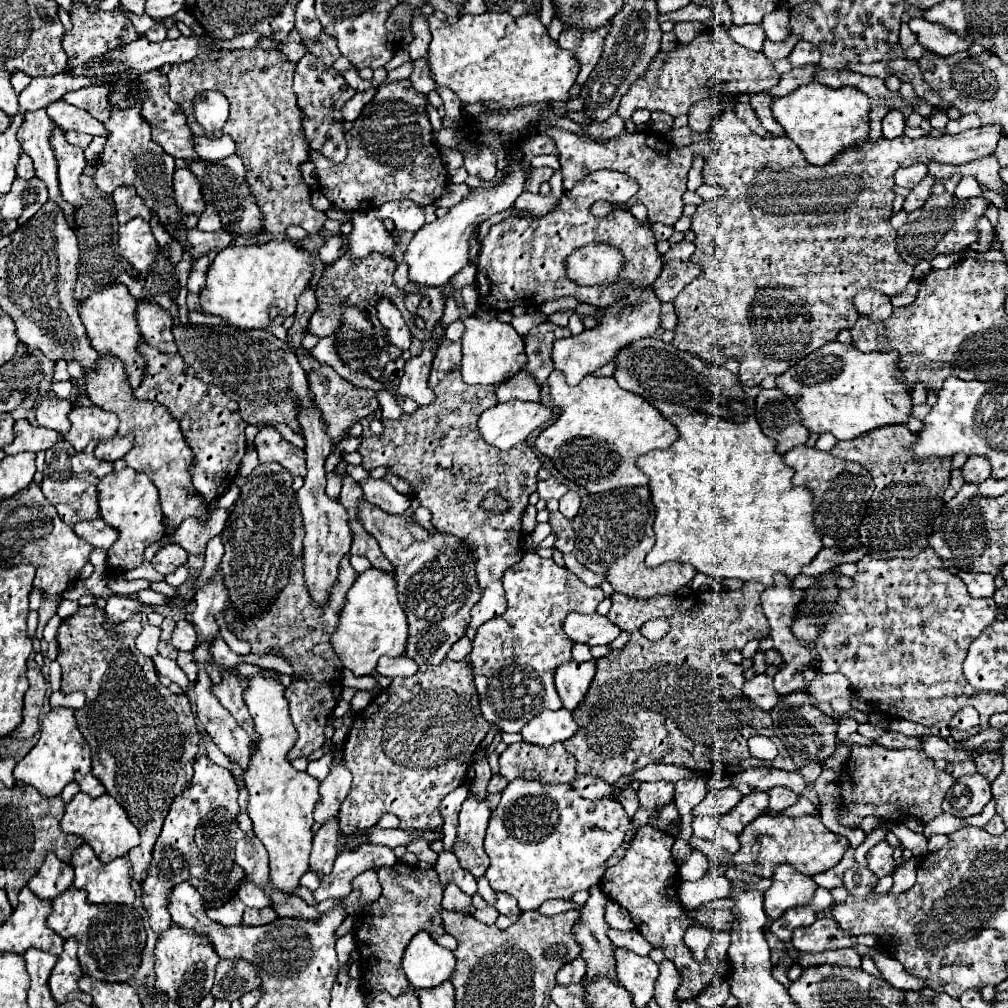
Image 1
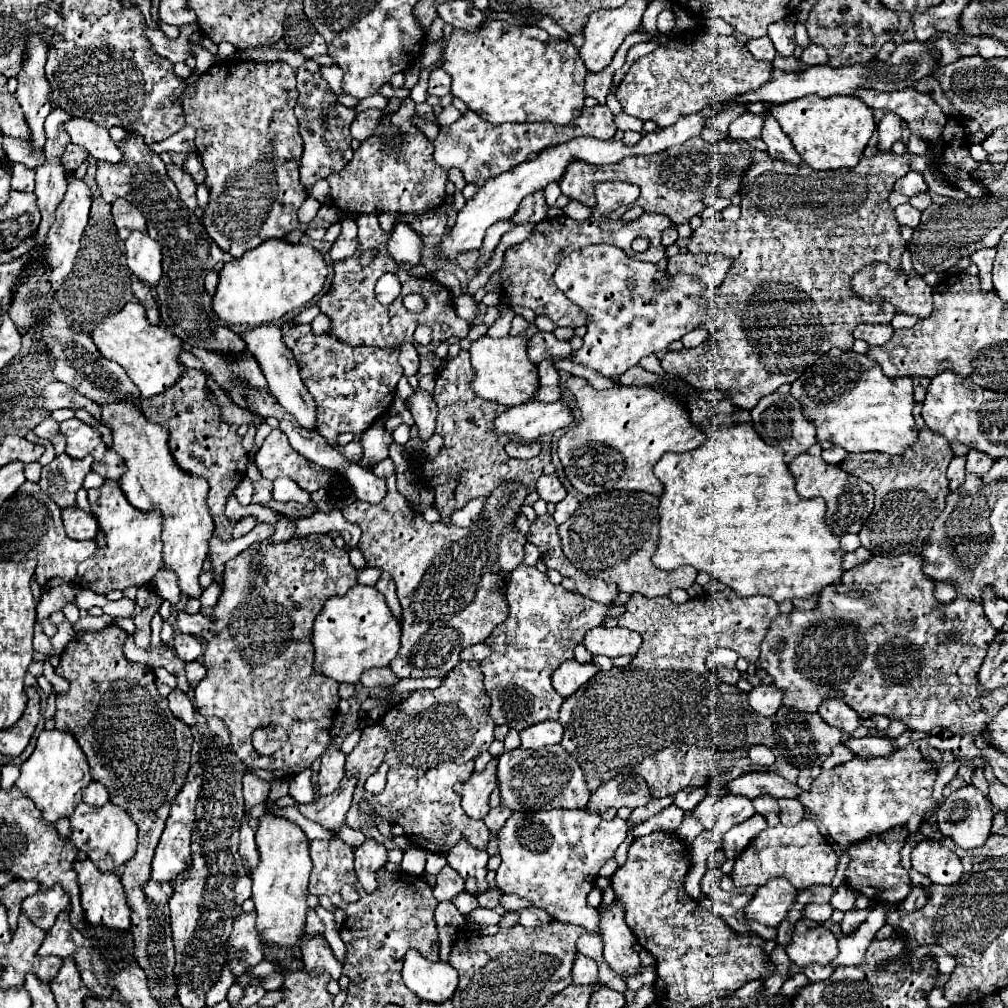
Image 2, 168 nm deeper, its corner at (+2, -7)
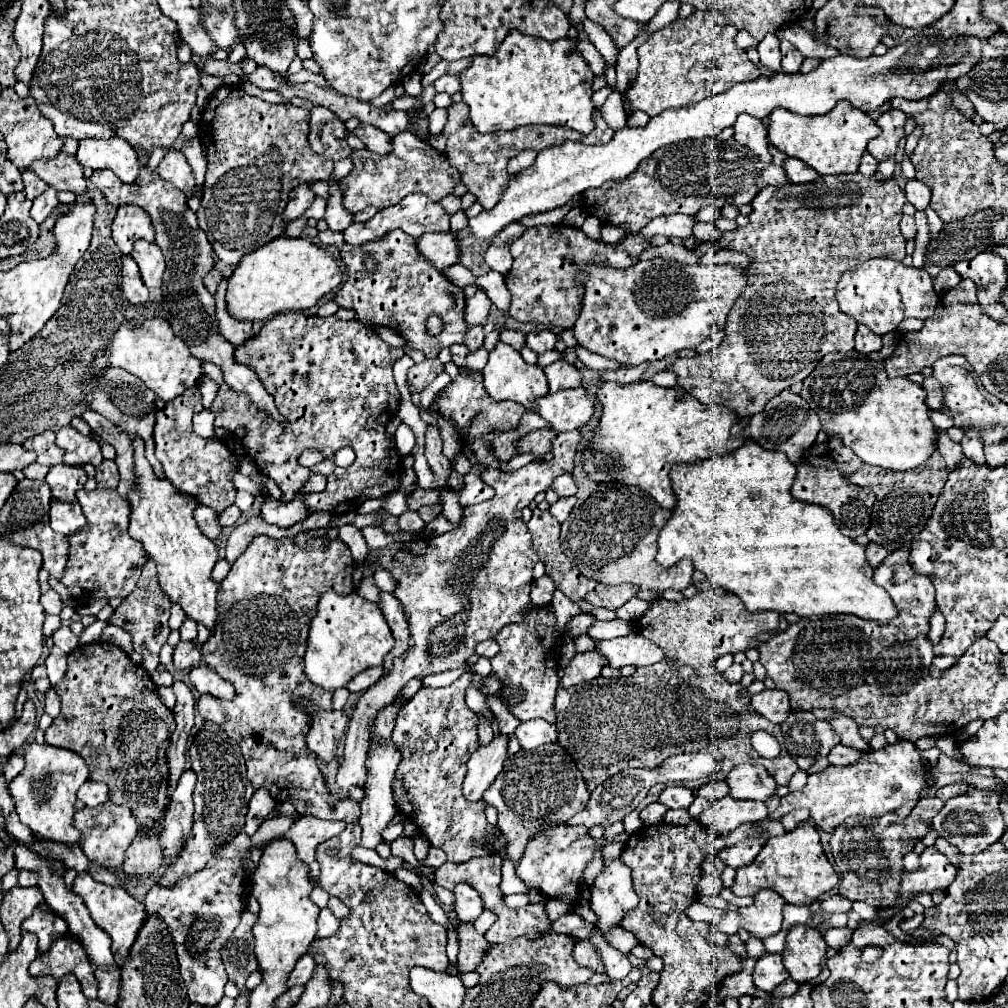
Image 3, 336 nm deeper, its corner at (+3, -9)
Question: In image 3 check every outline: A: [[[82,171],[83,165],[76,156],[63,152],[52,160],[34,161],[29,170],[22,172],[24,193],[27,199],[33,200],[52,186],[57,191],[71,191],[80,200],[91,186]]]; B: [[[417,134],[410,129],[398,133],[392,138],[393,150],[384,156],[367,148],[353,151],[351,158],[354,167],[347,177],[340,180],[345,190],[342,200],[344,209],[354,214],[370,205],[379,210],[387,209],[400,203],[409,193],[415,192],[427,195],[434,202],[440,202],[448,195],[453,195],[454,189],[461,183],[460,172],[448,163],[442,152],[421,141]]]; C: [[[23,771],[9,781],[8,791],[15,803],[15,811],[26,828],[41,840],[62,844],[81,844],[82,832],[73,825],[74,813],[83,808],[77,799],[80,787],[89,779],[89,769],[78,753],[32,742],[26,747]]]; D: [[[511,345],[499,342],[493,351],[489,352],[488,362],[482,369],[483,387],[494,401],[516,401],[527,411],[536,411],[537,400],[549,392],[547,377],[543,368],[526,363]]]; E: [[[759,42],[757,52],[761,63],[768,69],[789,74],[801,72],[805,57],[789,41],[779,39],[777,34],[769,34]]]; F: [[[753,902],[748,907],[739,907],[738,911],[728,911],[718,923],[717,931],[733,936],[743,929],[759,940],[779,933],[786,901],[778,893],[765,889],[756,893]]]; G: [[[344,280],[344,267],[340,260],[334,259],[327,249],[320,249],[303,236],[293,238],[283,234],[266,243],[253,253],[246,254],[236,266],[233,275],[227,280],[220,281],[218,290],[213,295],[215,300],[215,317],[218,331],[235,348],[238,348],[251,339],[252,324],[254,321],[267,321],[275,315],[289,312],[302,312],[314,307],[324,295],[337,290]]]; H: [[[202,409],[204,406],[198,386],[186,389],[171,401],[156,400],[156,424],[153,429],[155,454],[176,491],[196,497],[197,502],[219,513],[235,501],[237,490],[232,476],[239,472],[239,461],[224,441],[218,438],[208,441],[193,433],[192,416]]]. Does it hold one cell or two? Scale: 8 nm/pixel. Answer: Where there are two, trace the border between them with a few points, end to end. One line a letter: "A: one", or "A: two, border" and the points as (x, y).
A: two, border (28, 170), (35, 172), (49, 185)
B: one
C: one
D: one
E: two, border (781, 39), (779, 43), (781, 71)
F: one
G: two, border (228, 280), (225, 293), (227, 310), (237, 318), (252, 322)
H: one

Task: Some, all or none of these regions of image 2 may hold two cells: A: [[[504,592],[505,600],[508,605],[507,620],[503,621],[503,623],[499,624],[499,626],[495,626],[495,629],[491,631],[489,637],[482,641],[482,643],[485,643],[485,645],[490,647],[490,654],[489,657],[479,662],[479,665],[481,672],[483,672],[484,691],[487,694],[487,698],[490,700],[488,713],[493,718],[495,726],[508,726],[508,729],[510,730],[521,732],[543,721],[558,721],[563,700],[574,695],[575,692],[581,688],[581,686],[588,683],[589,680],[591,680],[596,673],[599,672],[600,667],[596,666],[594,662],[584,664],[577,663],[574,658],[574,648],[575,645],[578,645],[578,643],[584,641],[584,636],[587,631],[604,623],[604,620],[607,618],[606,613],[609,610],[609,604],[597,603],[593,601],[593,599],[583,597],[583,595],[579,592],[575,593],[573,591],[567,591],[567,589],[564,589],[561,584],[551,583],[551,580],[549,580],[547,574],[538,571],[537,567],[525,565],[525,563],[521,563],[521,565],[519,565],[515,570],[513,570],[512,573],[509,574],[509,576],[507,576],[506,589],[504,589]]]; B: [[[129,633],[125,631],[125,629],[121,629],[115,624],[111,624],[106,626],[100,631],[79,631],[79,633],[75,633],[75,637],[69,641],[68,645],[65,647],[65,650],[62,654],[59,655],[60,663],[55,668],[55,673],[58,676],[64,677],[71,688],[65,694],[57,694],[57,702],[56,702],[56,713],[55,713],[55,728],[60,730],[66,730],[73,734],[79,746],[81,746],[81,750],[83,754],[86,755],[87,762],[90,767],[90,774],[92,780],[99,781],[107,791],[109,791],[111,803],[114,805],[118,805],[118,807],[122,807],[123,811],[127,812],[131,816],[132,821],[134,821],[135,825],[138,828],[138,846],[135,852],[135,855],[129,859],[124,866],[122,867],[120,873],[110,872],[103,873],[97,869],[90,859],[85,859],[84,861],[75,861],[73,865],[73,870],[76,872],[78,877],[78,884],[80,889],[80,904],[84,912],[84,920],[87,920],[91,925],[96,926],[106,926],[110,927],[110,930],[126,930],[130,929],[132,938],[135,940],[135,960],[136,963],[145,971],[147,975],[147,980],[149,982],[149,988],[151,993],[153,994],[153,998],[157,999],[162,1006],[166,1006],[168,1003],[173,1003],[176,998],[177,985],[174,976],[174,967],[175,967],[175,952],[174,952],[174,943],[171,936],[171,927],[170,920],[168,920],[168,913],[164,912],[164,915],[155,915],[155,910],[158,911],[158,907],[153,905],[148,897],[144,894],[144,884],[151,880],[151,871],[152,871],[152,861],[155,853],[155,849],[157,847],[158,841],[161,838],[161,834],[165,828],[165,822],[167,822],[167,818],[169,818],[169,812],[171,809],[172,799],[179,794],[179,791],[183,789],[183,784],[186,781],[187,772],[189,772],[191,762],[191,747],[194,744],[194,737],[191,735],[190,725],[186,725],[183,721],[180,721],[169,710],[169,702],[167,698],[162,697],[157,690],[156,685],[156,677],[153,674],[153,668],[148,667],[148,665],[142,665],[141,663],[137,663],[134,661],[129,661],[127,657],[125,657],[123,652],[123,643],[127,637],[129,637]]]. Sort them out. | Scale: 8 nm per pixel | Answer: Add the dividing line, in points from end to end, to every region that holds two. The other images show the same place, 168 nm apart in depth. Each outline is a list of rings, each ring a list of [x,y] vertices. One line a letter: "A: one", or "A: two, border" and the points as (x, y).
A: two, border (574, 658), (565, 660), (550, 677), (552, 687), (563, 699)
B: two, border (119, 873), (120, 883), (130, 910), (130, 928)

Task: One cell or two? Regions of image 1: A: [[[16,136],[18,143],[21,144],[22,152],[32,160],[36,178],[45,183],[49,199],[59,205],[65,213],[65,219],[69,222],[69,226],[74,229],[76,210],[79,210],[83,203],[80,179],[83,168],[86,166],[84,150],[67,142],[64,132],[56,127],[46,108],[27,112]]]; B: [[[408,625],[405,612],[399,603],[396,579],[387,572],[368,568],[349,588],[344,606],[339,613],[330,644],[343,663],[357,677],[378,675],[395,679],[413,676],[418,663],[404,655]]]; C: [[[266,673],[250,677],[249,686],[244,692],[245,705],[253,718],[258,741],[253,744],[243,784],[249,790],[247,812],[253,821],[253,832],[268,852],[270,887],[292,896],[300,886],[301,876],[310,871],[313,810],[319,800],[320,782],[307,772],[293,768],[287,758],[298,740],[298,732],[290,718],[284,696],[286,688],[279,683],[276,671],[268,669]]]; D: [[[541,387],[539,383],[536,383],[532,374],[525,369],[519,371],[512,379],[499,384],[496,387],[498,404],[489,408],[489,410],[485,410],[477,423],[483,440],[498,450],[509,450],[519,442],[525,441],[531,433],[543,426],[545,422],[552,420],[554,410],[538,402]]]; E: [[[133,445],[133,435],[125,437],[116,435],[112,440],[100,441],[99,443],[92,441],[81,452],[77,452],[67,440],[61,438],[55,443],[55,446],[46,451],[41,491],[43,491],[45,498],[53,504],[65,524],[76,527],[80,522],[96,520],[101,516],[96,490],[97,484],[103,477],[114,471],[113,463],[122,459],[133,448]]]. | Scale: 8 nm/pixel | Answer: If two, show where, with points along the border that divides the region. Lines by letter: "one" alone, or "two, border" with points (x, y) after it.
A: two, border (56, 127), (51, 134), (51, 145), (57, 164), (57, 187), (60, 196), (75, 211)
B: two, border (404, 655), (396, 655), (394, 657), (382, 656), (374, 667), (376, 674)
C: one
D: two, border (537, 401), (509, 399), (498, 403)
E: two, border (98, 443), (94, 447), (93, 454), (112, 463)

